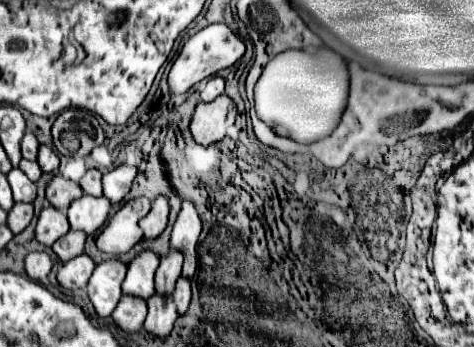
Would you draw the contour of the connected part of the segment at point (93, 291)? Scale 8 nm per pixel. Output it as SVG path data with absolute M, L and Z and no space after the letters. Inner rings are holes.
M107 259L99 263L89 279L87 293L99 317L109 317L121 297L121 283L127 265L119 259Z

